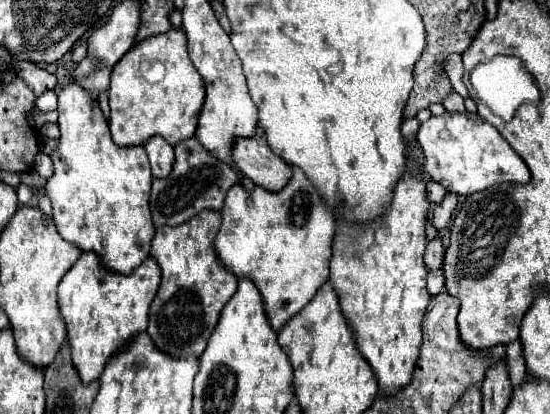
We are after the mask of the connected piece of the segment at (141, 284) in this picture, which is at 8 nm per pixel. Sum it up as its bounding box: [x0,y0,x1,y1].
[57,252,161,382]

